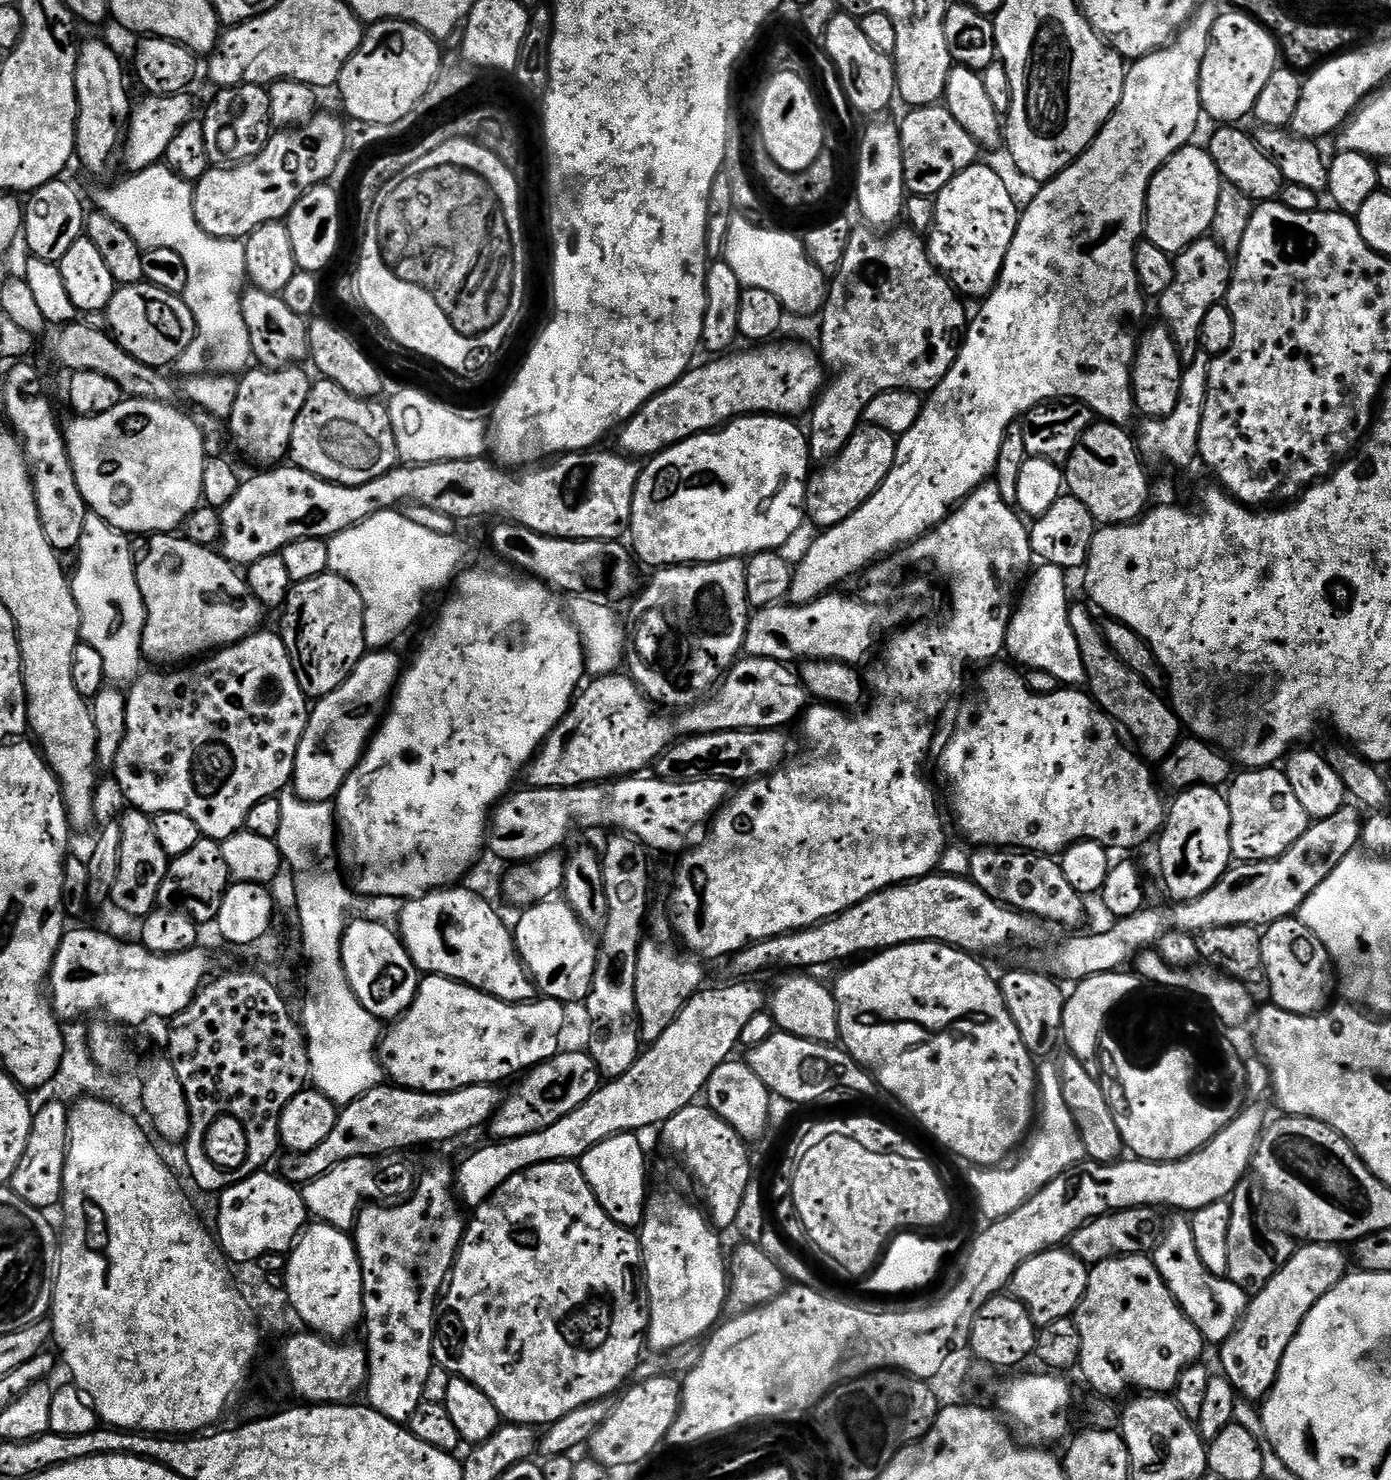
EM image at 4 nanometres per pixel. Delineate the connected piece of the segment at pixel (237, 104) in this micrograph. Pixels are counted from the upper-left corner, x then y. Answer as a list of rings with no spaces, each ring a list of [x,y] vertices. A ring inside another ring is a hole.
[[[239,84],[219,89],[215,94],[212,105],[202,115],[208,163],[218,168],[233,168],[258,155],[272,137],[274,125],[270,114],[270,94],[263,84]]]

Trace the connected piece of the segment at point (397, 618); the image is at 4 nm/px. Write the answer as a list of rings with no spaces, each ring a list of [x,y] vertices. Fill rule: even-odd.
[[[389,510],[386,512],[379,512],[378,514],[374,514],[370,518],[366,518],[362,523],[355,524],[352,528],[347,528],[346,530],[342,530],[336,536],[332,537],[331,540],[328,541],[328,571],[329,572],[337,572],[339,576],[342,578],[346,578],[346,582],[350,582],[354,586],[354,590],[358,590],[358,594],[362,594],[362,602],[364,603],[364,614],[365,617],[372,618],[372,615],[375,614],[376,608],[372,605],[372,587],[377,584],[380,587],[380,592],[384,596],[388,596],[384,600],[384,608],[380,608],[376,612],[377,620],[376,620],[376,628],[372,625],[372,622],[365,623],[364,633],[366,634],[366,642],[369,646],[392,646],[396,639],[399,638],[403,632],[408,632],[412,627],[416,624],[416,619],[420,616],[420,611],[424,608],[424,599],[427,598],[428,595],[431,594],[435,588],[444,588],[447,589],[449,585],[455,581],[456,577],[460,575],[462,569],[469,563],[468,560],[468,548],[463,544],[462,541],[459,540],[456,536],[451,536],[448,532],[435,532],[432,528],[427,528],[424,524],[419,524],[416,520],[411,520],[408,516],[403,516],[403,511],[400,510]]]

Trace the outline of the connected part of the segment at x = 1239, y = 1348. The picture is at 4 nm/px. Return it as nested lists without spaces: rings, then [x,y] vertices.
[[[1309,1244],[1297,1247],[1296,1253],[1286,1261],[1262,1286],[1260,1292],[1249,1299],[1248,1308],[1239,1326],[1230,1338],[1219,1345],[1219,1371],[1234,1386],[1237,1397],[1251,1402],[1262,1402],[1270,1394],[1286,1354],[1286,1346],[1294,1342],[1294,1334],[1302,1326],[1306,1314],[1314,1310],[1318,1298],[1325,1296],[1350,1271],[1350,1256],[1335,1244]]]

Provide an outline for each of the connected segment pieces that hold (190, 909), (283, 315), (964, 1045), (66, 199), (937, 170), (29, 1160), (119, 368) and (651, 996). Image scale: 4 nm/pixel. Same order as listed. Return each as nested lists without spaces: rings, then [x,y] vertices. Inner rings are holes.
[[[201,838],[187,854],[171,857],[156,902],[166,910],[178,910],[178,914],[186,914],[197,925],[211,925],[222,910],[222,898],[229,886],[230,877],[226,858],[222,858],[221,841]]]
[[[249,287],[242,298],[242,318],[246,318],[246,330],[250,330],[252,355],[259,367],[291,368],[303,365],[309,359],[309,321],[294,314],[294,310],[286,306],[283,295]]]
[[[927,940],[921,944],[888,948],[845,967],[848,969],[834,983],[840,1027],[839,1043],[845,1052],[850,1053],[863,1068],[872,1073],[873,1080],[881,1089],[885,1088],[930,1135],[936,1136],[942,1147],[969,1160],[969,1165],[972,1166],[1000,1166],[1016,1147],[1019,1149],[1029,1139],[1033,1131],[1038,1116],[1038,1068],[1032,1053],[1026,1050],[1026,1042],[1022,1042],[1022,1034],[1018,1034],[1018,1026],[1014,1026],[1014,1018],[1010,1018],[1010,1010],[1006,1010],[997,977],[992,977],[976,960],[979,959],[975,955],[962,952],[959,948]]]
[[[61,178],[46,182],[46,186],[42,186],[38,190],[34,190],[27,197],[26,203],[23,205],[24,210],[24,226],[22,229],[22,244],[32,251],[31,255],[37,260],[45,260],[51,264],[59,264],[62,258],[66,258],[66,250],[70,250],[70,246],[74,246],[74,242],[82,239],[86,232],[86,207],[84,208],[84,200],[80,197],[80,192],[72,184],[67,184],[67,179]]]
[[[943,106],[913,108],[905,111],[904,121],[899,121],[900,141],[902,142],[902,166],[904,167],[904,186],[914,196],[937,196],[962,170],[977,163],[982,149],[979,144],[954,122],[954,114]]]
[[[55,1098],[49,1104],[35,1109],[30,1126],[30,1138],[26,1142],[26,1150],[22,1154],[22,1162],[18,1162],[18,1170],[14,1170],[10,1187],[22,1202],[41,1210],[49,1210],[61,1203],[64,1198],[64,1171],[68,1157],[68,1113],[69,1105]]]
[[[77,322],[57,327],[55,332],[56,337],[52,340],[52,356],[62,367],[68,368],[69,373],[106,374],[106,378],[118,382],[118,386],[128,398],[167,402],[173,399],[172,384],[164,377],[165,373],[161,369],[151,368],[138,362],[138,358],[130,358],[130,354],[119,348],[107,331],[94,330],[94,326],[86,322]]]
[[[652,938],[645,939],[640,946],[636,979],[636,1016],[640,1025],[640,1038],[645,1045],[653,1044],[658,1038],[662,1038],[666,1026],[674,1022],[686,1002],[690,1002],[694,993],[705,987],[705,965],[699,959],[684,956],[679,956],[674,949],[667,948]]]

